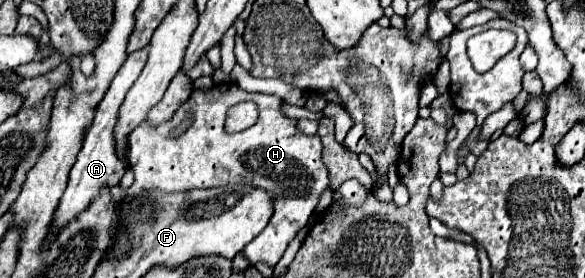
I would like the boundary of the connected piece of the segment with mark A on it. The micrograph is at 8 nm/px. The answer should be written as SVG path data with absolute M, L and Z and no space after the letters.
M148 47L140 49L140 51L134 51L128 55L126 63L122 65L122 69L118 71L118 75L112 79L104 99L98 103L96 107L96 113L94 113L94 121L84 137L84 143L82 143L82 149L80 153L76 155L76 163L74 167L70 169L70 177L68 177L68 187L58 203L58 209L54 213L54 221L50 225L50 231L44 239L46 245L54 243L56 241L56 235L58 231L62 231L72 219L76 219L82 211L88 209L88 205L92 203L92 199L96 199L96 195L100 195L100 191L110 191L114 185L118 185L118 181L122 179L124 171L126 171L126 163L120 161L114 153L114 137L112 137L112 129L114 129L114 123L116 123L116 117L118 117L118 109L120 109L120 103L124 101L128 89L134 85L134 81L138 79L140 71L144 69L144 63L148 59Z

